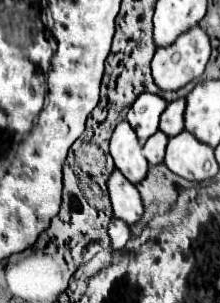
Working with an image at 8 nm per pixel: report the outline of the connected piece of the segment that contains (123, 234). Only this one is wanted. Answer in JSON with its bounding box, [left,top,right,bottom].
[108,219,130,251]

